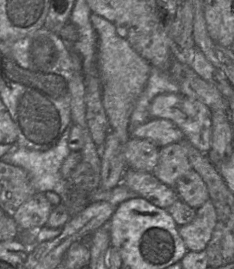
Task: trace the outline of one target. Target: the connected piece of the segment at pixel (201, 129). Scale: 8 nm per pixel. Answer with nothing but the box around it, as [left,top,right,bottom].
[151,93,212,154]

